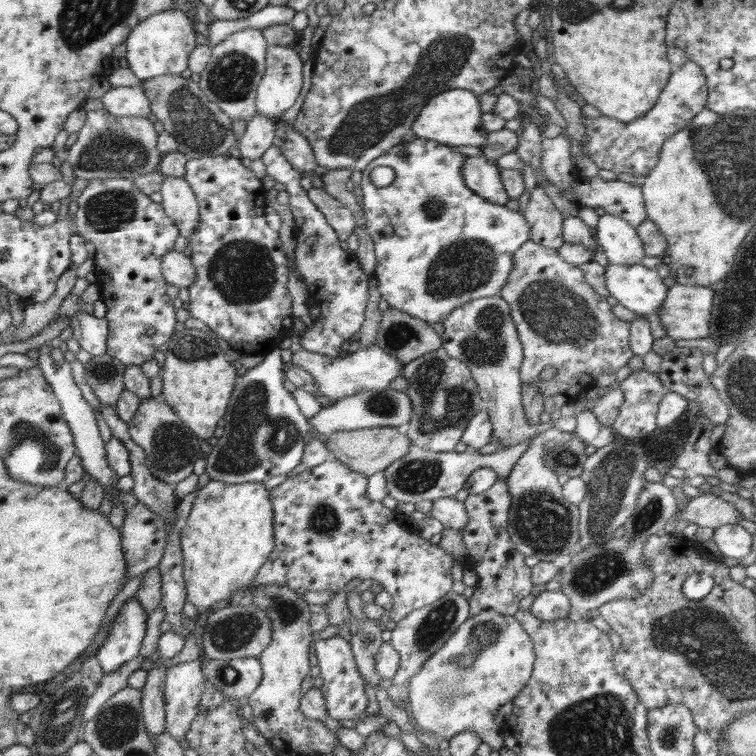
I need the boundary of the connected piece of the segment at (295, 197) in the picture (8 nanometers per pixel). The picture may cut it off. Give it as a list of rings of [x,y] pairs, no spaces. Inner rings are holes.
[[[272,145],[262,156],[261,159],[266,165],[266,172],[273,176],[276,182],[282,183],[286,187],[286,191],[290,194],[289,208],[295,220],[295,238],[296,246],[294,254],[287,256],[288,267],[293,270],[298,270],[305,282],[308,290],[308,298],[316,302],[320,306],[320,316],[314,320],[314,324],[310,328],[306,328],[304,334],[299,335],[302,348],[316,352],[329,357],[337,357],[344,353],[345,346],[356,337],[364,322],[364,310],[368,306],[370,293],[368,293],[369,275],[364,272],[358,263],[356,254],[350,250],[344,251],[340,247],[340,240],[332,226],[326,221],[324,214],[314,205],[307,196],[307,191],[300,186],[302,175],[282,154],[282,151]]]

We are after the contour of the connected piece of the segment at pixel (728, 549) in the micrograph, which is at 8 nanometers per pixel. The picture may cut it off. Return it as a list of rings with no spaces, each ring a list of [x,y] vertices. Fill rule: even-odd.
[[[726,524],[715,530],[713,541],[719,547],[721,557],[741,560],[752,550],[753,536],[739,524]]]

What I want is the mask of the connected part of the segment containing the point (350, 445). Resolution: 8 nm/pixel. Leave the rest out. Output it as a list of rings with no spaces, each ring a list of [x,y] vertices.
[[[377,427],[332,434],[326,448],[333,455],[333,459],[346,464],[349,470],[371,477],[379,471],[384,471],[394,462],[404,459],[412,444],[410,438],[402,434],[399,428]]]

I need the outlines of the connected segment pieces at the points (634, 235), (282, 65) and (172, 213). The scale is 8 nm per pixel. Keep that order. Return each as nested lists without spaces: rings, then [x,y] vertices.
[[[605,213],[598,218],[596,238],[612,264],[641,264],[646,256],[636,228],[626,220]]]
[[[269,45],[265,64],[255,98],[256,112],[279,121],[300,96],[303,63],[297,47]]]
[[[164,175],[159,192],[164,212],[174,221],[179,234],[190,239],[199,217],[199,206],[193,188],[184,177]]]

